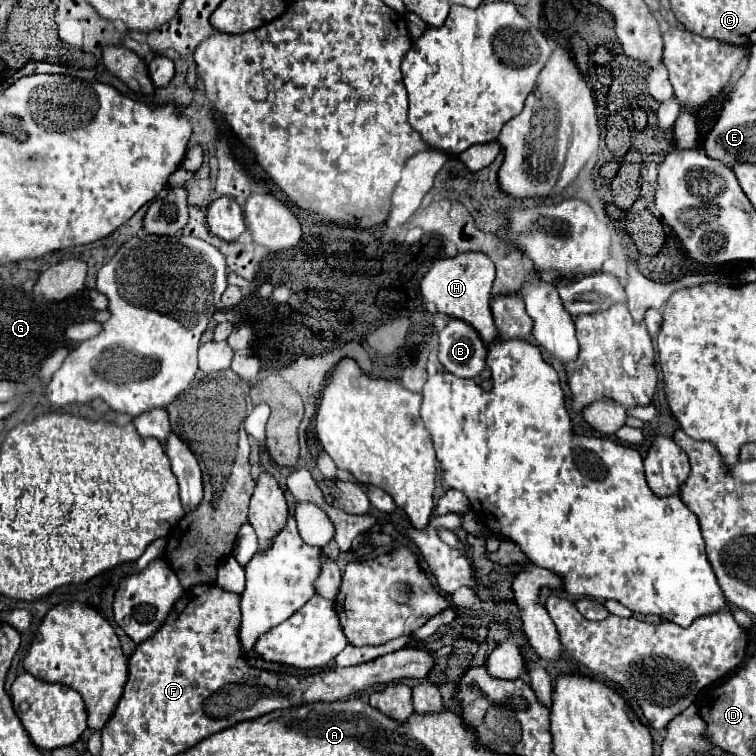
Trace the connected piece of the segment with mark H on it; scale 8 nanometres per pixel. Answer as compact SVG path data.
M460 253L452 259L440 259L432 265L432 269L424 275L420 293L422 297L434 305L440 313L446 313L448 317L456 317L466 321L476 329L480 339L484 343L492 343L500 337L492 311L490 311L490 289L494 281L494 263L482 255L482 253Z

